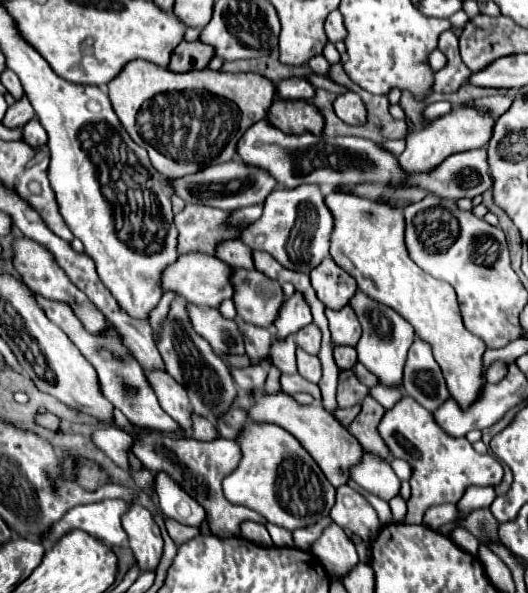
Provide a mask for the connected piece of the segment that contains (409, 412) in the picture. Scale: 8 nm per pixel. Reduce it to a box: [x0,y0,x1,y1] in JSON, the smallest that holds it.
[379,396,503,524]

